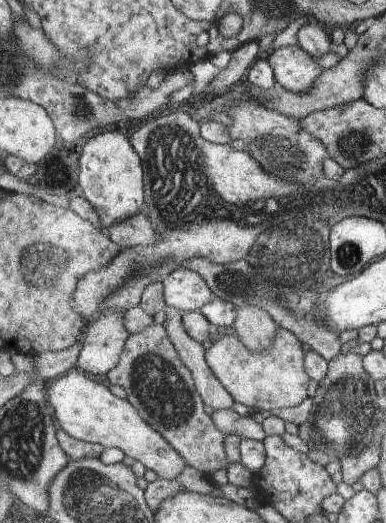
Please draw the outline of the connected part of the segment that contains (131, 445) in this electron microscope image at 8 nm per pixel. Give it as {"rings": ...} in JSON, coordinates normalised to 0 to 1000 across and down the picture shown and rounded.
{"rings":[[[179,707],[122,746],[127,772],[142,780],[150,815],[181,834],[254,847],[267,857],[319,860],[345,880],[360,880],[412,912],[453,916],[482,899],[487,881],[438,845],[360,792],[355,776],[332,761],[308,761],[290,753],[275,734],[246,730],[218,719],[212,709]]]}

